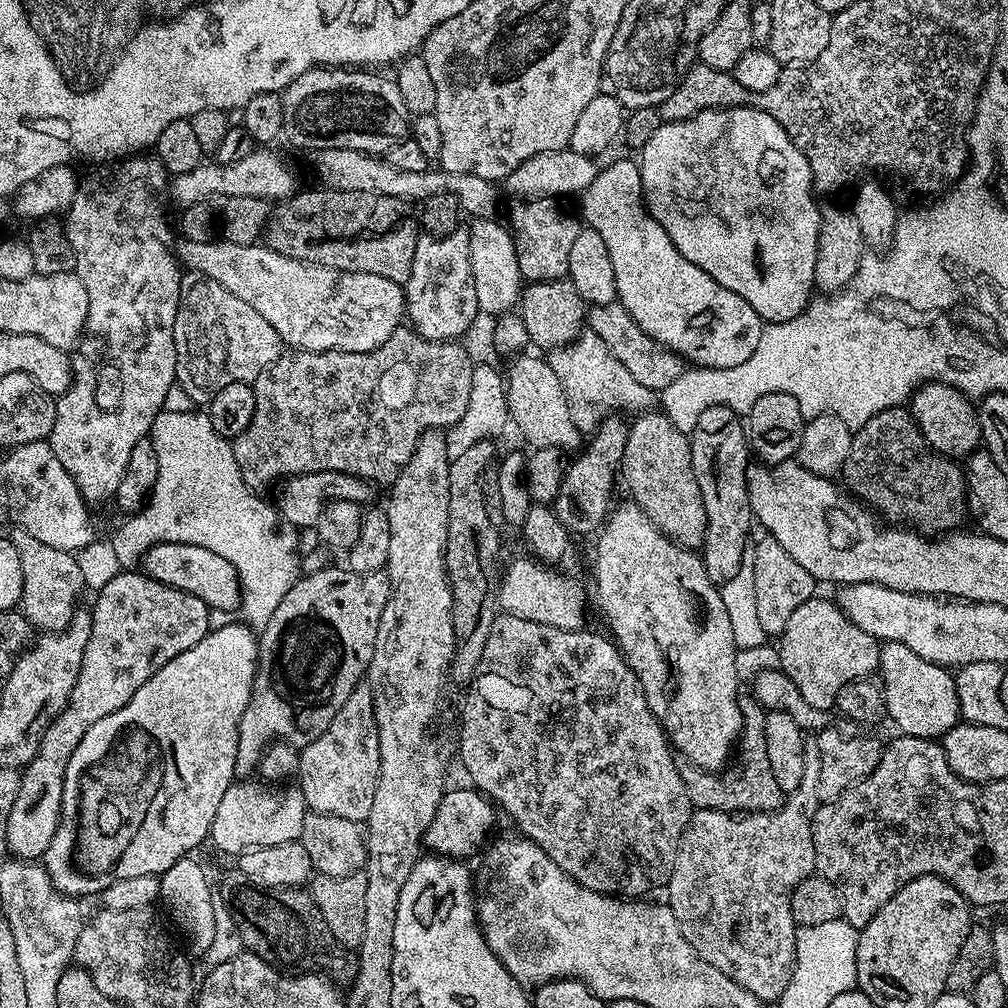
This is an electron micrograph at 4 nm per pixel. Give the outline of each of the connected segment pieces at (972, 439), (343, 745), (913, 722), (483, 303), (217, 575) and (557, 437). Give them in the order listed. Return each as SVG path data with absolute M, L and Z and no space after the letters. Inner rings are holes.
M931 382L921 384L912 394L910 411L924 441L940 455L949 458L967 458L981 447L977 405L954 386Z
M361 682L346 698L346 702L334 714L326 734L322 738L314 738L305 748L299 749L300 770L298 786L304 795L304 803L313 812L330 814L347 820L367 821L370 806L374 803L374 786L380 773L380 751L378 750L378 726L372 705L372 689Z
M890 640L881 647L878 679L884 685L887 719L893 720L903 735L923 740L943 738L953 726L961 723L955 675L938 664L926 662L926 658L918 658L910 646Z
M499 219L495 220L472 220L467 225L470 240L470 265L474 274L474 294L478 294L478 306L481 313L486 317L495 318L511 312L517 307L522 295L522 277L518 266L518 254L516 243L512 240L512 233L507 227L500 225Z
M158 544L142 560L144 575L154 578L171 588L194 594L194 598L202 598L209 609L220 612L232 612L239 609L242 589L236 568L222 554L214 554L214 550L206 550L206 546L193 544Z
M519 355L509 370L506 370L508 414L511 423L514 428L516 424L517 430L524 435L525 442L532 448L579 449L582 434L574 426L574 418L570 418L570 406L566 402L562 382L558 382L558 374L554 374L547 359L540 357L539 360L536 356L528 355Z

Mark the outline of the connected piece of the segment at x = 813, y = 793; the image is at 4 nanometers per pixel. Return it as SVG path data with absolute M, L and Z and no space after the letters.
M805 743L806 774L798 790L787 793L786 799L775 812L733 814L706 810L693 811L688 819L674 870L666 885L666 903L678 918L678 930L698 950L710 966L718 966L726 978L738 982L742 990L750 990L754 998L769 1002L779 1001L790 982L796 961L796 930L790 898L807 876L816 872L816 855L812 841L812 819L821 806L818 774L820 759L818 746Z

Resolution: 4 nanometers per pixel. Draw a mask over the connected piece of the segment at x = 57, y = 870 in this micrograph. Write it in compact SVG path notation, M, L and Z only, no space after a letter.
M247 623L224 624L221 628L213 627L208 635L198 642L198 646L190 646L178 658L170 658L146 686L138 686L138 694L122 706L122 710L114 710L114 714L106 714L106 718L98 718L86 734L82 734L82 742L70 754L70 762L66 766L64 785L62 786L62 806L60 807L60 821L58 830L54 830L54 838L50 838L50 846L42 857L42 865L52 879L57 891L68 897L81 898L102 893L106 886L114 882L122 882L122 878L138 878L142 874L160 876L174 862L185 859L200 843L209 839L214 822L214 814L222 802L222 794L237 779L236 755L238 754L238 726L242 722L242 714L246 710L246 702L250 702L250 694L256 677L256 662L260 659L260 646L257 633L251 632Z

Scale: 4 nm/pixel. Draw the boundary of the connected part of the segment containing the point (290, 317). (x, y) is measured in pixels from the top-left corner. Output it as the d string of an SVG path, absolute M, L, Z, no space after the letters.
M214 238L210 242L181 239L174 251L179 263L187 271L208 276L214 282L226 286L230 294L242 298L246 306L254 306L254 310L258 310L258 314L262 314L262 318L274 326L281 341L292 350L329 352L339 348L342 352L373 352L401 327L406 316L403 287L378 274L343 272L321 264L303 264L301 260L278 254L260 242L235 244L223 238Z

